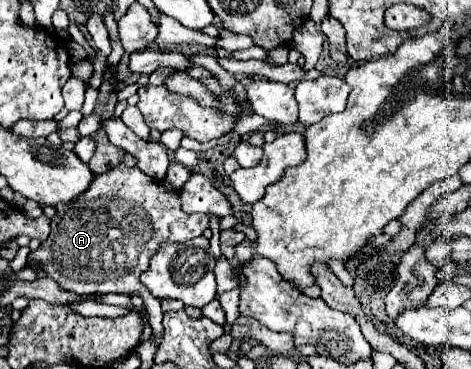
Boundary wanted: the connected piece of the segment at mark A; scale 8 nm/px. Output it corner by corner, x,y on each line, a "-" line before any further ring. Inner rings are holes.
126,164
94,176
88,190
80,194
76,202
62,202
54,208
56,214
50,218
50,236
38,250
28,254
28,262
34,262
36,270
46,272
60,286
76,294
116,292
142,296
150,314
150,326
160,342
164,334
160,302
138,278
162,242
186,242
200,236
208,228
208,216
182,212
176,192
168,192
160,180
150,178
138,166
128,168
-
102,212
108,224
104,236

